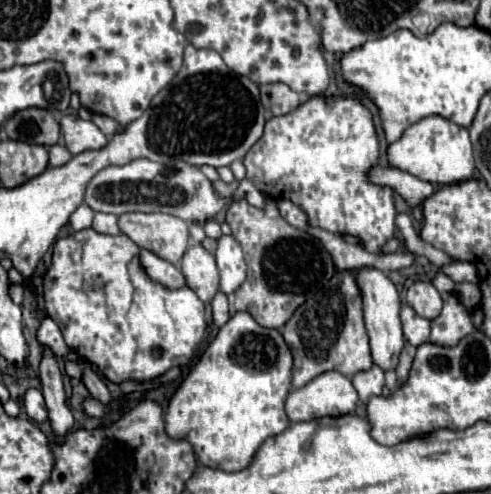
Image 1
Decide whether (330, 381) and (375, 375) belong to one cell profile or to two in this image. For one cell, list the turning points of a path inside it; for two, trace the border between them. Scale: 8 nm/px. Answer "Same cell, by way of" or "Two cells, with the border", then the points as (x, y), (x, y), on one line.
Two cells, with the border (351, 377), (352, 384), (354, 385), (354, 388), (356, 389), (356, 392), (359, 396), (360, 406)

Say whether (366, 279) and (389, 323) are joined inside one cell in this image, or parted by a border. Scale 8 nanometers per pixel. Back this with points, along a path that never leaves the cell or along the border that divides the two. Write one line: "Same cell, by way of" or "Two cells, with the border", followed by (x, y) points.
Same cell, by way of (379, 285)

